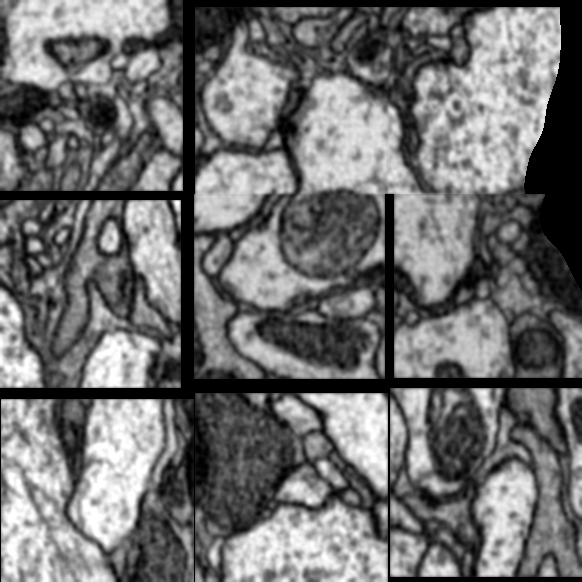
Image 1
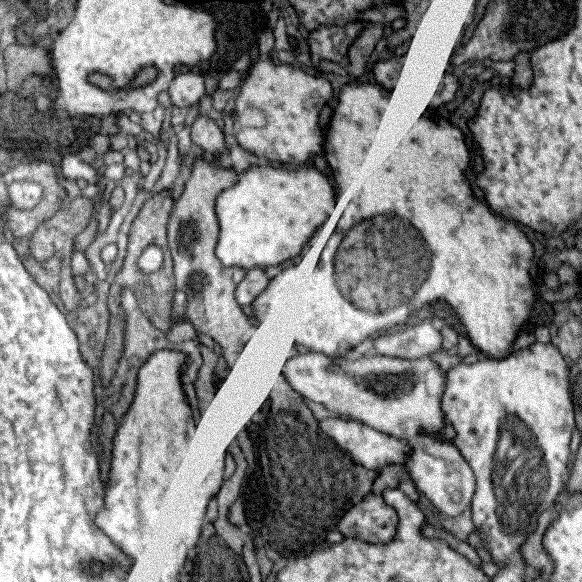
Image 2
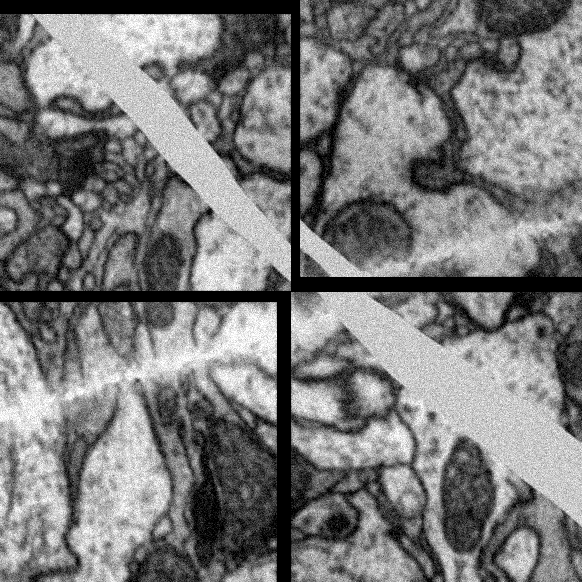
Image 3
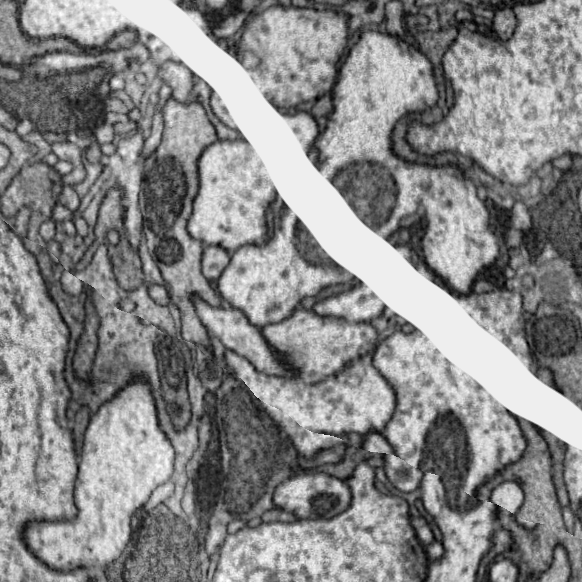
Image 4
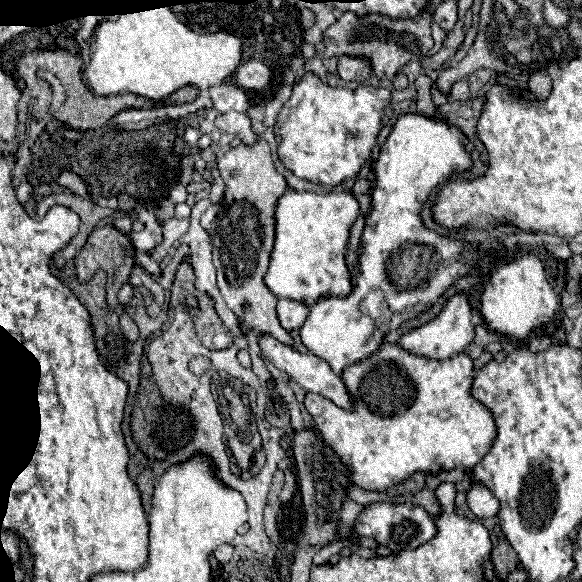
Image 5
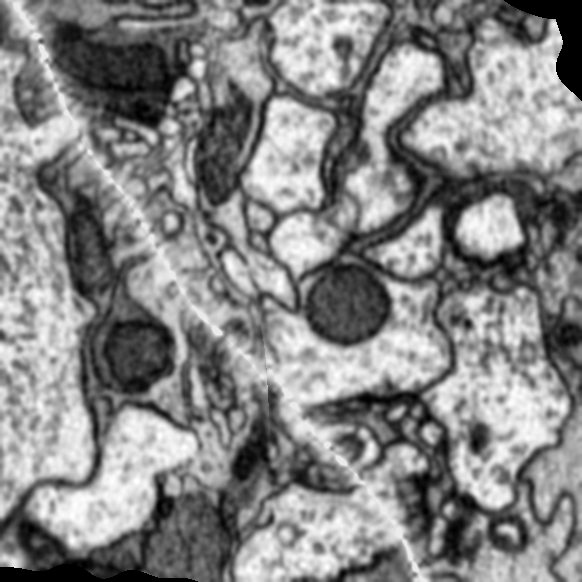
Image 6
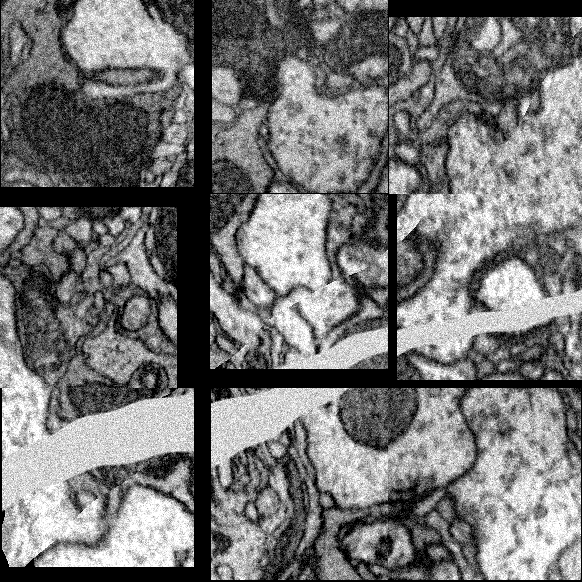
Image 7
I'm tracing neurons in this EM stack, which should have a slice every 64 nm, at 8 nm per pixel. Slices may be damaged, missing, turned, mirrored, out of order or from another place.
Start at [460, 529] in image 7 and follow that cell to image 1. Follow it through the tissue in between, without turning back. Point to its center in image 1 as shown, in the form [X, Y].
[334, 360]

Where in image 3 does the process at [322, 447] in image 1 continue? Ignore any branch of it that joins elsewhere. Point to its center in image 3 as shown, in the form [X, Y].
[355, 480]

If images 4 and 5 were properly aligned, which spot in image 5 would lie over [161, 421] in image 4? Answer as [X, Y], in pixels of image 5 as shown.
[231, 463]

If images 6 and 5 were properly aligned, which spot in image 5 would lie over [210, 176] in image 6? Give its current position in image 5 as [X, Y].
[230, 257]

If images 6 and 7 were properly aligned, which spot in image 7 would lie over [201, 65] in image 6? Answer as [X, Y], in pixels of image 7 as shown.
[174, 128]

